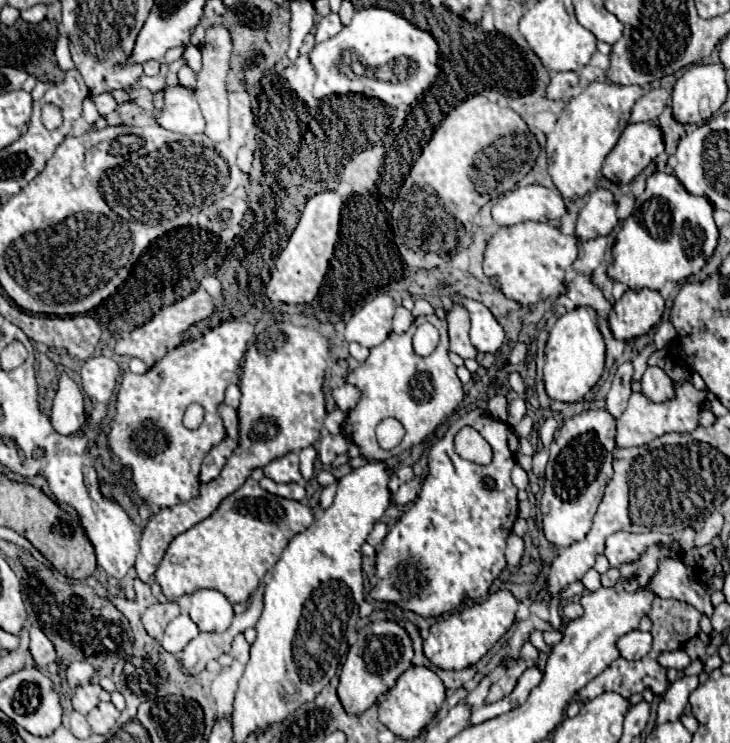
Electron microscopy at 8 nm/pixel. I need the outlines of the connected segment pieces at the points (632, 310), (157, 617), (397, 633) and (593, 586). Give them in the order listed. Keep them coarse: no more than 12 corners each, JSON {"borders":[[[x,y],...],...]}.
{"borders":[[[626,291],[608,325],[614,339],[630,341],[660,323],[658,291]],[[176,601],[152,605],[142,625],[160,641],[166,625],[180,613]],[[394,621],[358,631],[338,697],[362,715],[412,665],[412,641]],[[588,570],[581,581],[591,592],[602,587],[600,574]]]}

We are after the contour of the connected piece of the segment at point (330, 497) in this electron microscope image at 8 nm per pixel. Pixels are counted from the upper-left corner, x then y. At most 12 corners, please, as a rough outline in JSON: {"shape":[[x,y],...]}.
{"shape":[[338,479],[322,490],[320,509],[325,510],[333,503]]}

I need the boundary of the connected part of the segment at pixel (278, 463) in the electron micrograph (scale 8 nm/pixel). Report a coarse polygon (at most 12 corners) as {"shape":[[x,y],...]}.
{"shape":[[288,453],[264,467],[276,483],[304,483],[298,455]]}

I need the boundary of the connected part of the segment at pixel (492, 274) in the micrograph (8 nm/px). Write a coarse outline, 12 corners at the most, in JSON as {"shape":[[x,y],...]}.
{"shape":[[550,223],[500,227],[484,275],[532,305],[564,293],[578,239]]}

